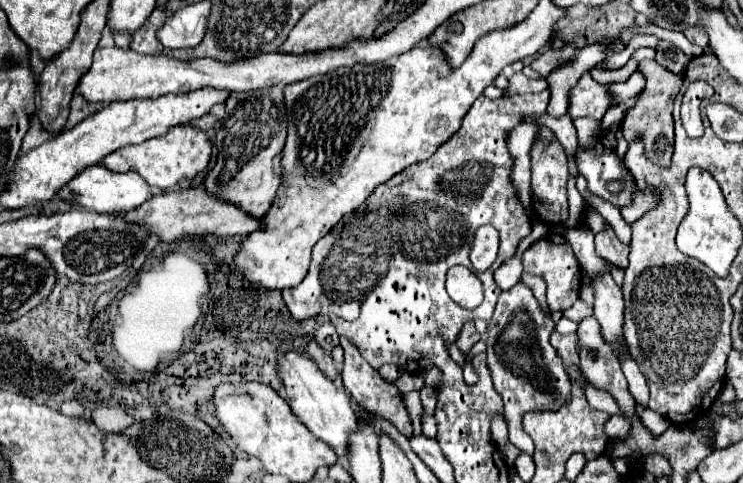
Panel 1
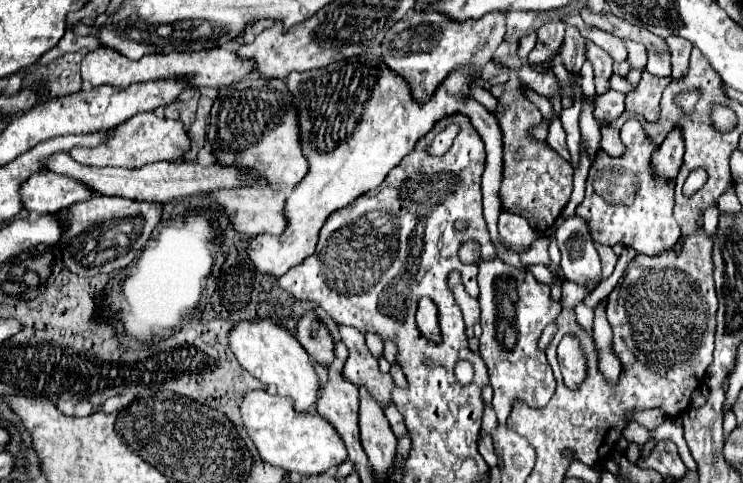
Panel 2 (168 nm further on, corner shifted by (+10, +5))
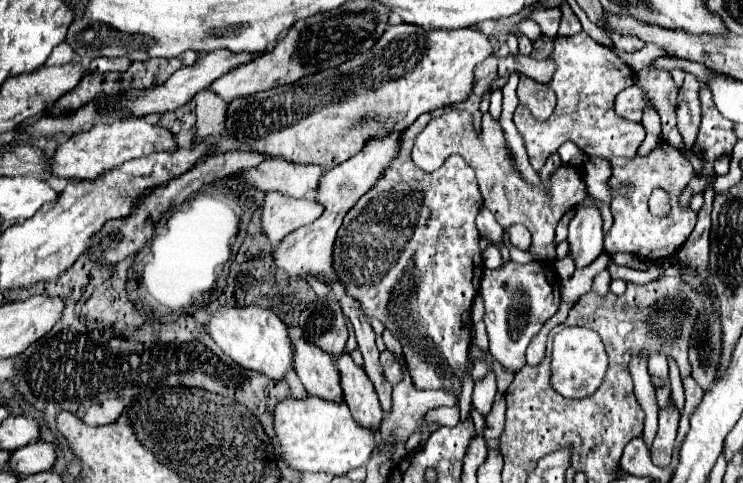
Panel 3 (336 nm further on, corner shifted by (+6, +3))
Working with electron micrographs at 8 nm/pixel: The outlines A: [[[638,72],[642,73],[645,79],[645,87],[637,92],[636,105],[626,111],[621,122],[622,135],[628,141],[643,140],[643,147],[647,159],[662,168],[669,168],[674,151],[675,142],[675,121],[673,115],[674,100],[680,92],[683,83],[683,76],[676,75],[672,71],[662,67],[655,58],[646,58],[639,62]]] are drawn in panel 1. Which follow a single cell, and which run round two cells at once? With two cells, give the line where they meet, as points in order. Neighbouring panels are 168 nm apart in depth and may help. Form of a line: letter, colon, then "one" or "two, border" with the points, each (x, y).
A: one

